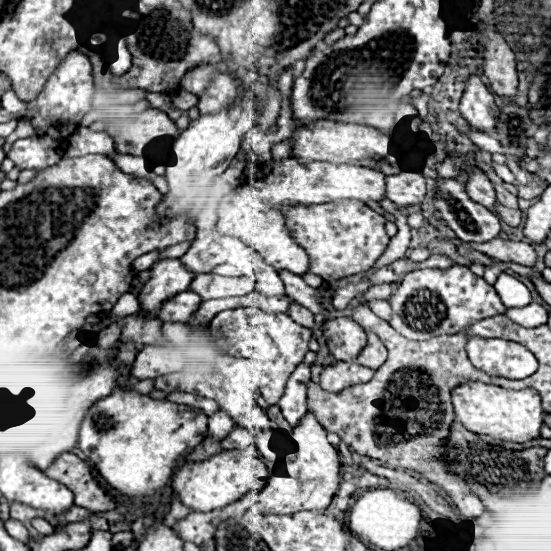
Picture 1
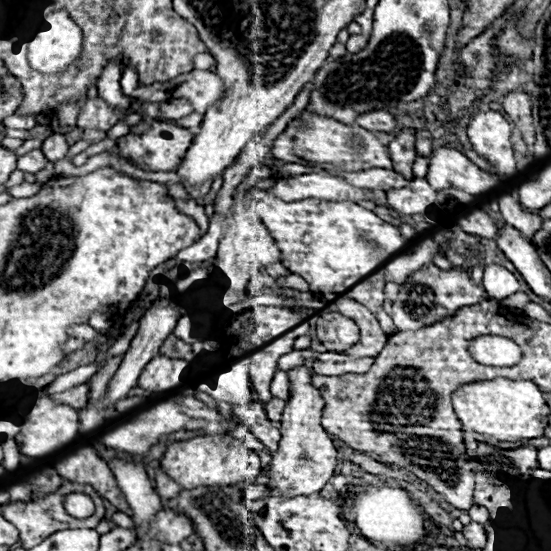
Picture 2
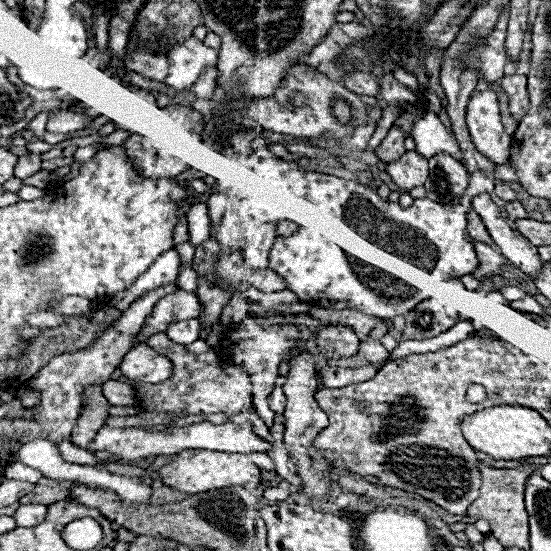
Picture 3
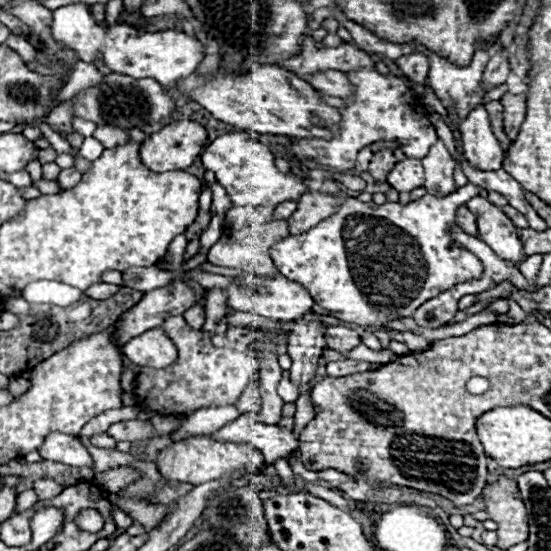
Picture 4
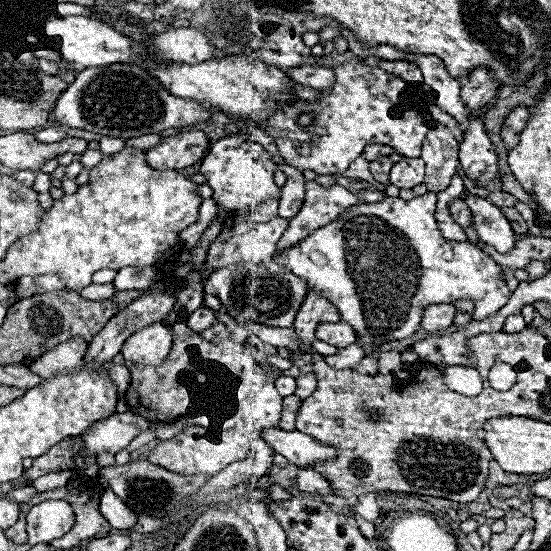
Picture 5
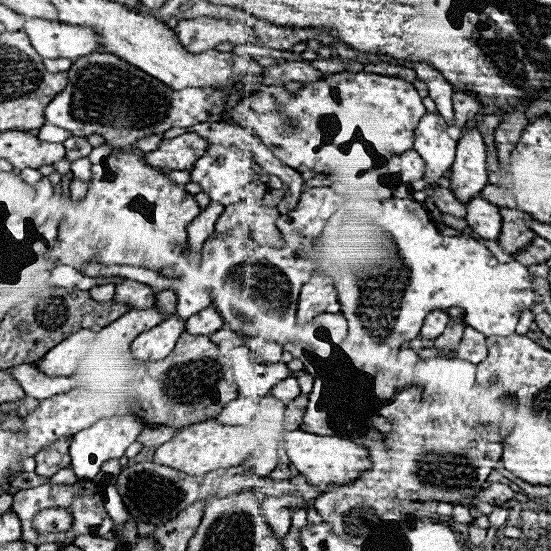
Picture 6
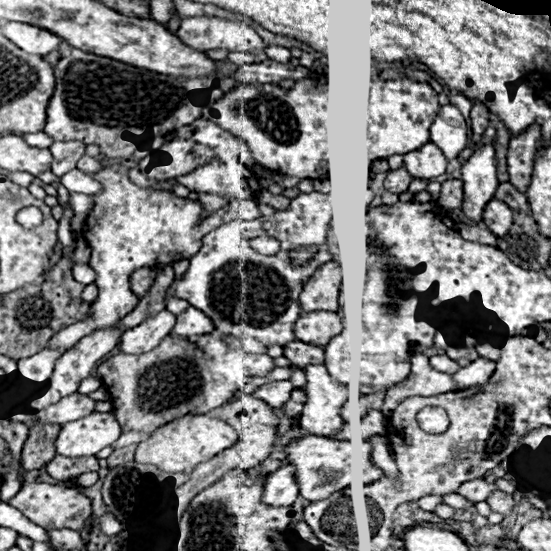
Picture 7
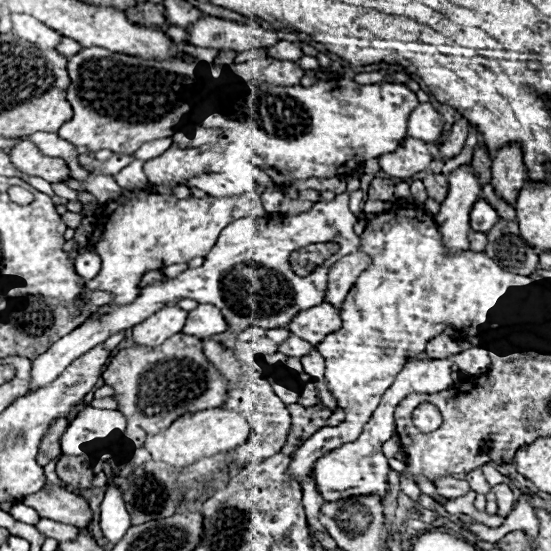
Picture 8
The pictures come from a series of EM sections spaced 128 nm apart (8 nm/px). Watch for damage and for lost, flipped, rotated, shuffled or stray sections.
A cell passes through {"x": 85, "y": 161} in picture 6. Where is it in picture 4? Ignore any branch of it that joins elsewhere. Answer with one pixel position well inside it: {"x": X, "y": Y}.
{"x": 92, "y": 149}

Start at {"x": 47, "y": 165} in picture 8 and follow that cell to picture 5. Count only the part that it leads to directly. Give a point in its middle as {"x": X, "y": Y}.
{"x": 18, "y": 152}

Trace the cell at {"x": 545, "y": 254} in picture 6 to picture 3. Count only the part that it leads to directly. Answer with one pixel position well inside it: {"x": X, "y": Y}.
{"x": 538, "y": 233}

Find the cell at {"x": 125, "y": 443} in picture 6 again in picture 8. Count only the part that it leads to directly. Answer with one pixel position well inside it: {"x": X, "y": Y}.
{"x": 99, "y": 429}

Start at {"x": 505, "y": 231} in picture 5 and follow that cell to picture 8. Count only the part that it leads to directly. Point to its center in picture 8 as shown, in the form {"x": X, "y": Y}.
{"x": 483, "y": 218}

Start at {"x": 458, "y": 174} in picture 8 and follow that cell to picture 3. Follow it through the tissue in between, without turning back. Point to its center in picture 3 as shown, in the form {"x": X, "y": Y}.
{"x": 485, "y": 123}

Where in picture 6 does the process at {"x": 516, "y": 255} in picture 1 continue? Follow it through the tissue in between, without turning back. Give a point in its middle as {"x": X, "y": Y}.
{"x": 445, "y": 200}

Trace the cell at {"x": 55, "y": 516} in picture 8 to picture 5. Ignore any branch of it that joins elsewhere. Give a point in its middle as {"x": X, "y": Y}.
{"x": 84, "y": 494}

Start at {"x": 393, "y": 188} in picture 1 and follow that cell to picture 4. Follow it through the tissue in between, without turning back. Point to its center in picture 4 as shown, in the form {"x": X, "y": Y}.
{"x": 408, "y": 175}

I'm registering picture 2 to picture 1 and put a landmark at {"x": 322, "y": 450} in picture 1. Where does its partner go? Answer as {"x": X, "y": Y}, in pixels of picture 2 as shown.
{"x": 317, "y": 441}

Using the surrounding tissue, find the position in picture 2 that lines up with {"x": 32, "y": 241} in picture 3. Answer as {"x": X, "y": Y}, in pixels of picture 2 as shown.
{"x": 43, "y": 241}

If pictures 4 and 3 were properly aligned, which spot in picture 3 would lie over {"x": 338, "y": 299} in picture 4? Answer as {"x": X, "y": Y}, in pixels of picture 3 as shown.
{"x": 335, "y": 304}

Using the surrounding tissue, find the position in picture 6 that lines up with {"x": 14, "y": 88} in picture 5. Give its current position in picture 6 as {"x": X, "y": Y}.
{"x": 9, "y": 86}

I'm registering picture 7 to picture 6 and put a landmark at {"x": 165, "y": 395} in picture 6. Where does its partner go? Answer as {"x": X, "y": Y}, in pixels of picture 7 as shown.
{"x": 149, "y": 393}

